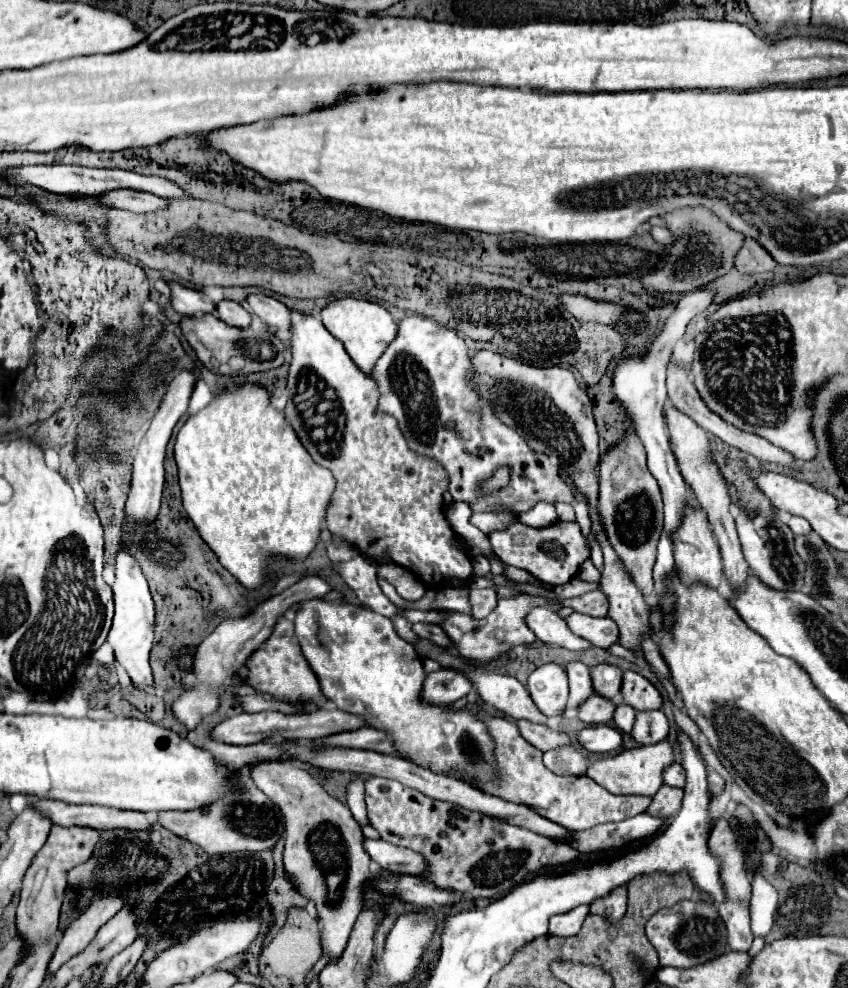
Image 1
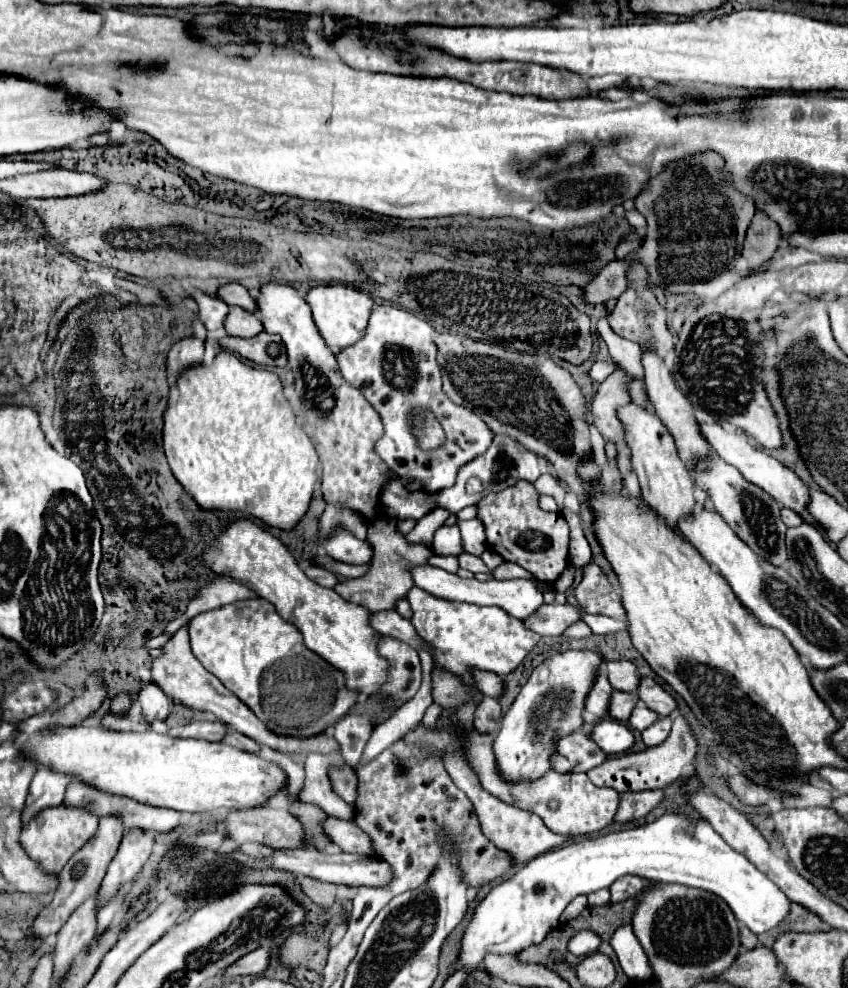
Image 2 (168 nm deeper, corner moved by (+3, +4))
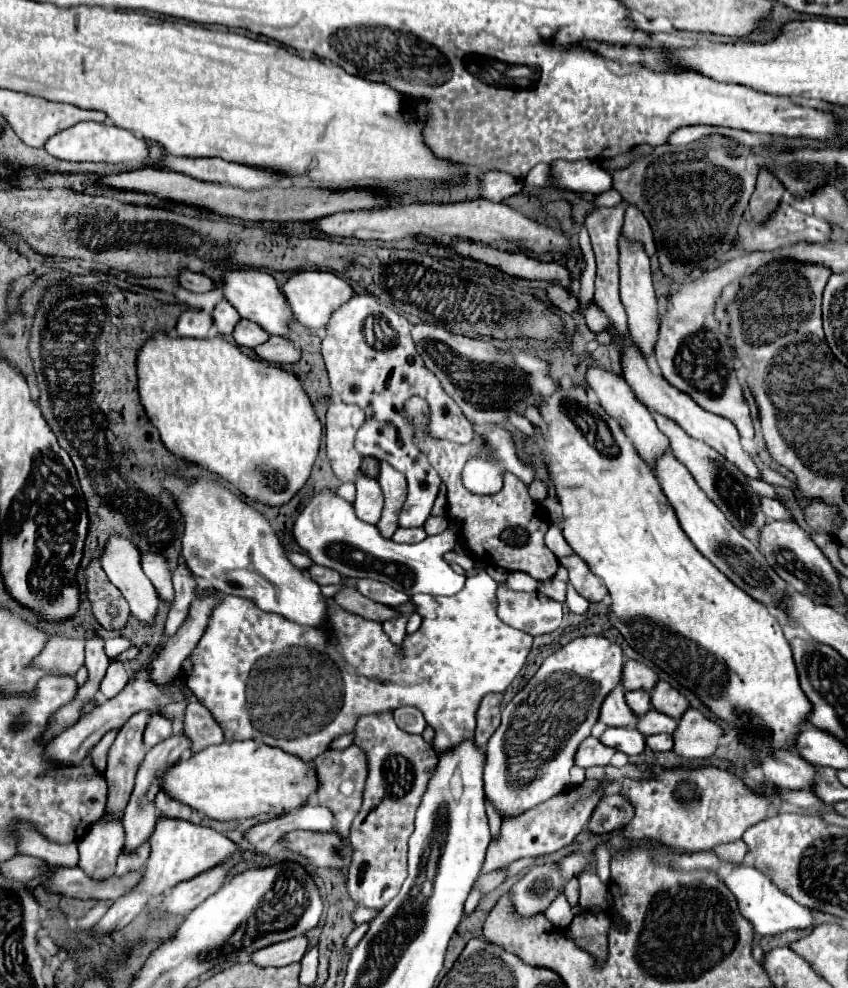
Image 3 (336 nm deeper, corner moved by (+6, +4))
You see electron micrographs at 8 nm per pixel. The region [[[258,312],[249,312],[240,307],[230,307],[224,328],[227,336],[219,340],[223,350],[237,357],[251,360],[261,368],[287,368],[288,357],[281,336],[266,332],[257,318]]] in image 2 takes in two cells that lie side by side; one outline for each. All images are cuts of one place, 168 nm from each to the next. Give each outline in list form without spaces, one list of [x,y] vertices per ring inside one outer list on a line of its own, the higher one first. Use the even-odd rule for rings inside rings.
[[[230,307],[224,328],[228,336],[251,338],[264,330],[263,323],[257,318],[258,312],[249,312],[240,307]]]
[[[265,329],[251,338],[223,336],[219,340],[219,346],[237,357],[251,360],[261,368],[279,369],[275,366],[283,366],[285,369],[288,365],[283,339],[276,334],[269,334]]]

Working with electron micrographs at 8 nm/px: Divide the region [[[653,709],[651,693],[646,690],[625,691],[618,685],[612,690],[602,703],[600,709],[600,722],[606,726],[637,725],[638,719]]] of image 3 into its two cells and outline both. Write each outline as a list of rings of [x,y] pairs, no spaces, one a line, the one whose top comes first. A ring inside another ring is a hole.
[[[618,685],[612,690],[602,703],[600,709],[600,722],[604,722],[606,726],[630,726],[637,725],[639,716],[636,716],[630,709],[625,699],[625,688]]]
[[[646,690],[625,691],[625,699],[636,716],[644,716],[653,709],[651,693]]]

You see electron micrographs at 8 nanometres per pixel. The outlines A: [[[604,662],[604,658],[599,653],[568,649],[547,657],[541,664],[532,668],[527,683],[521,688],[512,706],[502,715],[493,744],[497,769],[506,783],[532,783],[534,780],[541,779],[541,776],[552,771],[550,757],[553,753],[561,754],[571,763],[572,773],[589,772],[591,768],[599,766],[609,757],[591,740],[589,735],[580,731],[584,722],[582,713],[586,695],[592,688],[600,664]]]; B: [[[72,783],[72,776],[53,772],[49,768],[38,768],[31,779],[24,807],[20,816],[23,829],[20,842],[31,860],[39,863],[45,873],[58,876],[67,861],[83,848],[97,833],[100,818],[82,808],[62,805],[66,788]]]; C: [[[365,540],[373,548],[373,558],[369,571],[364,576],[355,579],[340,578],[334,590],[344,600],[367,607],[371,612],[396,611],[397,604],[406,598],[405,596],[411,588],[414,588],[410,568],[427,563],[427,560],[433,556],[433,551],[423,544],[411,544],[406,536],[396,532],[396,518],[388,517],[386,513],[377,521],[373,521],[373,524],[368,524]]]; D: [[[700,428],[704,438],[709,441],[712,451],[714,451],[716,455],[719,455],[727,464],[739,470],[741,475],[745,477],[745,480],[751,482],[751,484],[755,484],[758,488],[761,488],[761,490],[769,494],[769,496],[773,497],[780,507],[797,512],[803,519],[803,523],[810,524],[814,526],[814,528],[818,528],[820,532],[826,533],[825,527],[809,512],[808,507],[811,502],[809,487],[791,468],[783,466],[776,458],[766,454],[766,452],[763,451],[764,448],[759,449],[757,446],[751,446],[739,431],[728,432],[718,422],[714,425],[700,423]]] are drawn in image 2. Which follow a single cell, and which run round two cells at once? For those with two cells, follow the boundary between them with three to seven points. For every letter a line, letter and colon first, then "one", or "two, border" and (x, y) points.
A: two, border (579, 731), (576, 730), (563, 735), (555, 743), (556, 752)
B: two, border (61, 805), (56, 804), (43, 808), (24, 825)
C: one
D: one

